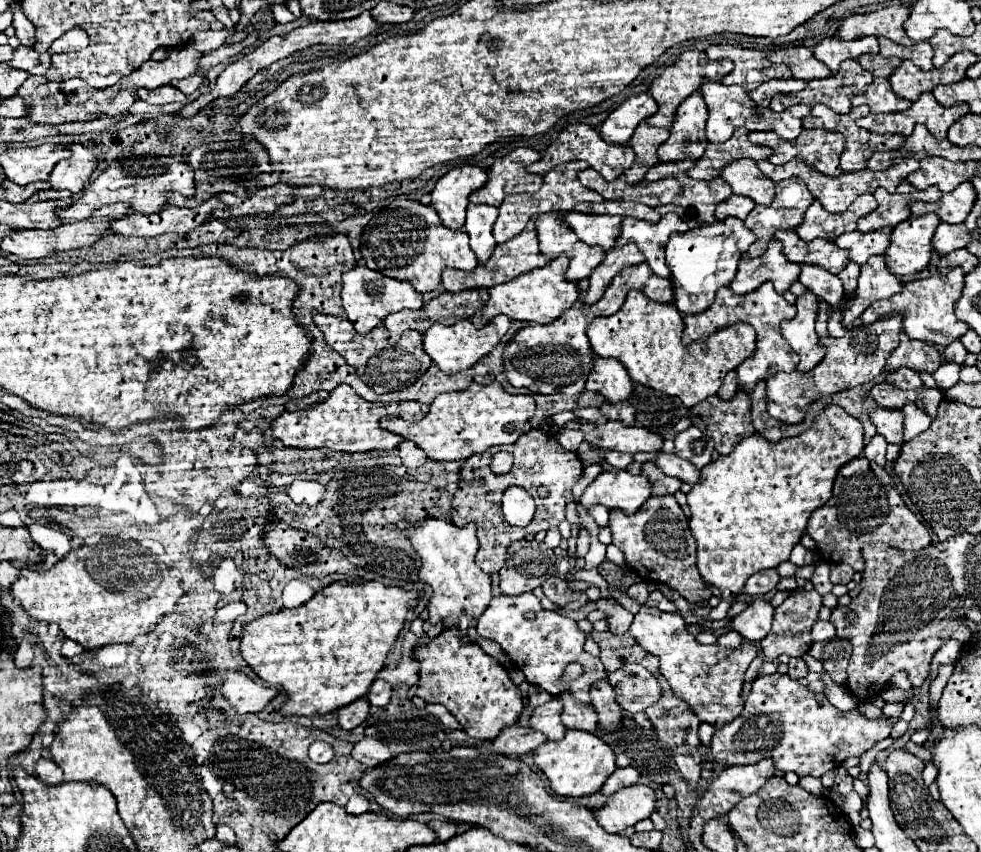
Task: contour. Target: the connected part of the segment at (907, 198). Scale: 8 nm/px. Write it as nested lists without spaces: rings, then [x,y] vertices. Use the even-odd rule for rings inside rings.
[[[903,179],[897,185],[895,193],[887,193],[885,189],[877,189],[873,195],[875,195],[879,207],[859,219],[857,229],[863,233],[875,231],[881,227],[895,227],[897,223],[911,217],[909,209],[911,209],[913,201],[937,201],[941,197],[941,191],[935,189],[935,185],[919,191]]]

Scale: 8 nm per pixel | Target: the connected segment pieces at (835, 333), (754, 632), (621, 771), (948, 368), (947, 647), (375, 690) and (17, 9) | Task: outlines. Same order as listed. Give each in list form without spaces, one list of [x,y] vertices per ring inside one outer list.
[[[831,309],[831,314],[835,311],[835,320],[829,320],[828,321],[828,325],[827,325],[827,329],[829,334],[832,337],[836,337],[836,338],[840,338],[843,337],[848,328],[847,327],[843,327],[842,323],[841,323],[841,319],[842,319],[842,314],[841,311],[839,309]]]
[[[757,599],[747,605],[745,611],[741,611],[727,629],[717,629],[713,633],[723,635],[729,629],[735,629],[745,637],[747,641],[761,641],[769,631],[771,631],[771,621],[773,621],[773,607],[769,601]]]
[[[619,767],[613,771],[613,775],[605,781],[605,785],[601,787],[603,795],[613,795],[615,791],[623,789],[623,787],[629,787],[629,785],[635,785],[639,781],[641,773],[635,769],[635,767]]]
[[[943,363],[933,373],[933,379],[937,381],[939,389],[949,389],[949,387],[953,387],[959,381],[959,371],[961,371],[959,363]]]
[[[947,639],[947,641],[941,645],[941,649],[935,653],[935,657],[933,657],[933,661],[931,661],[931,673],[929,673],[929,675],[935,677],[935,675],[937,675],[937,667],[939,667],[941,663],[955,663],[955,661],[959,659],[961,649],[963,649],[963,645],[961,645],[959,641]]]
[[[381,679],[373,681],[373,685],[371,685],[369,693],[365,695],[365,699],[375,707],[385,707],[391,699],[391,685],[387,681],[381,681]]]
[[[11,5],[13,7],[13,27],[15,27],[15,35],[19,37],[21,45],[33,45],[35,43],[35,27],[33,23],[25,17],[25,13],[21,11],[21,5]]]

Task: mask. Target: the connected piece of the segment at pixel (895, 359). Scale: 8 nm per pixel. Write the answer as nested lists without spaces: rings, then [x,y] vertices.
[[[901,333],[901,341],[897,349],[889,355],[885,369],[895,371],[899,367],[911,367],[915,371],[933,373],[939,363],[941,363],[941,353],[935,349],[935,345],[909,339],[905,333]]]

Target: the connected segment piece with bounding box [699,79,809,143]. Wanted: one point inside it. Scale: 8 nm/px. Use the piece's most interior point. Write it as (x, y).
(729, 106)

